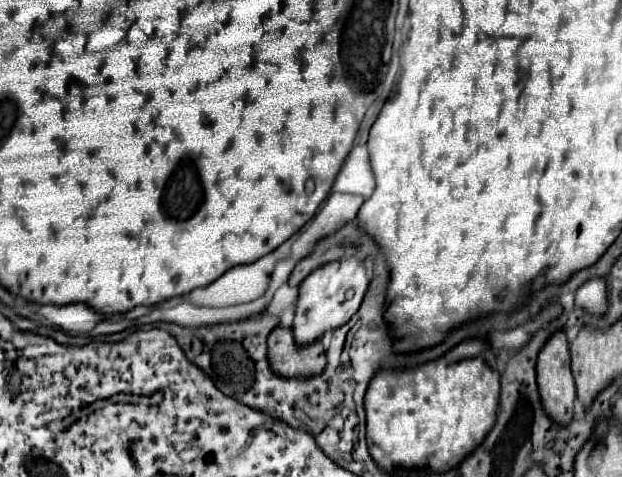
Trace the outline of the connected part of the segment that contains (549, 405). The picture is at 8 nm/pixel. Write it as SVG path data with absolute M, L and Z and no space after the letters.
M557 332L551 336L551 340L545 344L545 348L539 354L537 360L537 384L539 384L539 394L543 402L543 410L547 416L561 424L567 426L567 422L573 420L573 402L575 402L575 382L571 376L571 366L569 366L569 344L563 332Z

